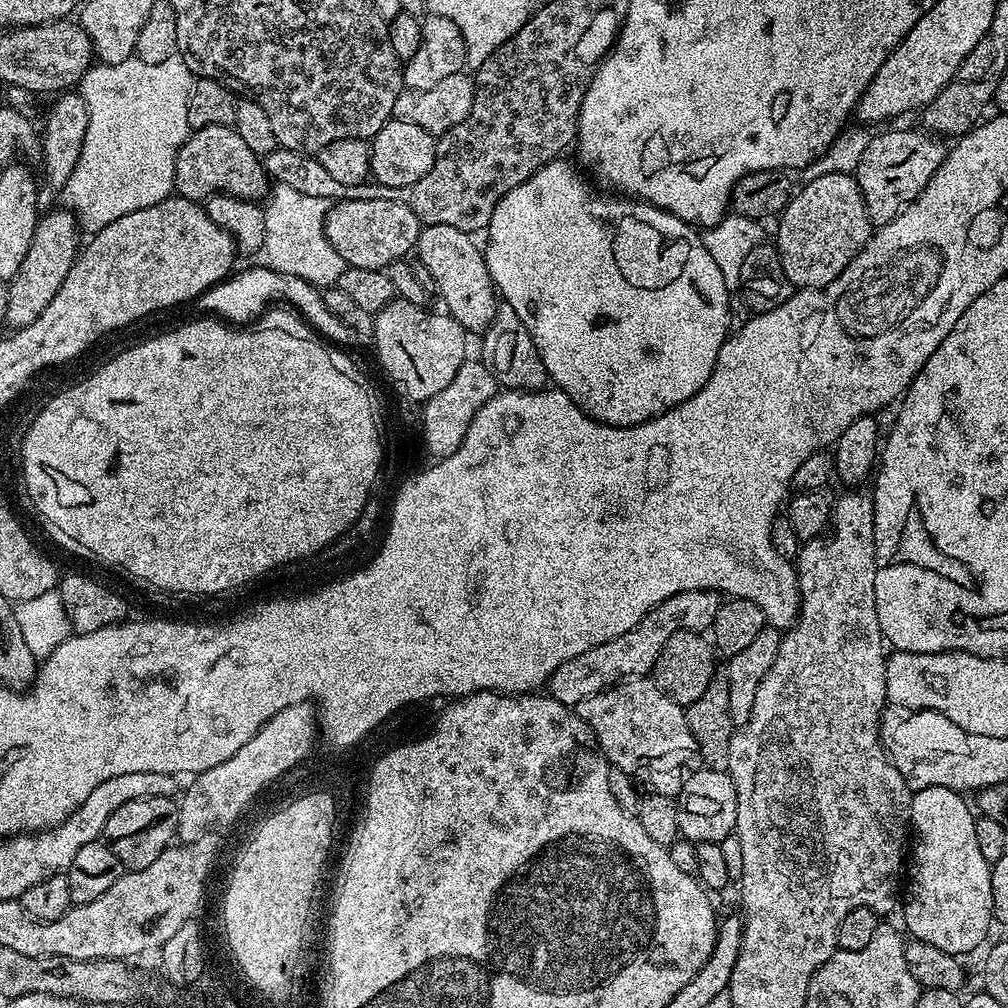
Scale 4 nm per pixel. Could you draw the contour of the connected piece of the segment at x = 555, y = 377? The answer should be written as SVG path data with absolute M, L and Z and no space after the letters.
M557 158L542 166L530 179L514 186L510 194L506 194L497 202L486 229L488 245L485 243L482 248L484 261L503 303L514 306L514 314L518 314L518 318L522 318L522 326L530 330L530 338L534 338L534 346L538 346L538 354L542 358L542 366L546 366L549 381L559 391L565 392L592 419L599 420L602 424L613 424L616 428L629 428L662 415L666 410L686 402L686 398L694 398L694 394L698 394L698 390L706 386L716 365L718 350L722 350L725 340L730 335L730 289L723 281L717 263L710 258L709 251L704 247L701 233L693 225L642 200L617 198L612 194L595 196L591 186L580 180L581 169L575 163L572 165L564 159Z

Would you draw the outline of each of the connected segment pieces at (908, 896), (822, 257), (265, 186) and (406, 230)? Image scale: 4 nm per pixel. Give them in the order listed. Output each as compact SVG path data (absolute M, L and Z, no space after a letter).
M926 786L926 790L918 790L912 792L912 807L910 809L910 828L914 833L914 839L910 844L910 868L912 864L912 885L907 888L902 896L902 908L904 904L904 924L908 927L907 935L913 940L921 940L922 942L930 942L930 946L938 946L938 950L946 950L951 956L960 956L964 952L972 952L984 939L988 936L988 927L993 927L994 917L992 914L992 891L990 890L990 878L992 877L992 865L986 858L982 858L982 853L978 851L978 841L974 835L974 826L977 817L974 815L974 808L971 803L968 804L963 795L954 790L950 790L946 786Z
M822 174L822 178L814 178L814 182L804 184L801 189L780 213L774 243L793 289L825 288L866 246L874 225L855 175Z
M206 126L195 129L178 150L174 178L175 191L186 199L197 202L217 194L260 202L270 192L270 177L264 168L263 159L242 142L233 127Z
M342 200L329 207L324 222L326 238L344 259L349 268L366 270L384 270L396 260L403 260L416 247L422 225L419 218L410 210L410 206L399 204L396 200Z

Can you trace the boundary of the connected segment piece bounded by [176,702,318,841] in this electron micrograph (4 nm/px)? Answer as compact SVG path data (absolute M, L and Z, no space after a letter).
M305 702L286 706L286 710L278 710L274 718L270 718L242 746L242 750L226 762L218 762L218 766L210 766L210 770L195 773L191 777L192 785L183 792L178 800L177 837L181 841L194 840L207 833L208 828L220 828L223 824L232 824L244 812L244 807L261 791L267 789L276 774L282 772L293 760L307 752L308 744L318 739L318 712L311 703Z

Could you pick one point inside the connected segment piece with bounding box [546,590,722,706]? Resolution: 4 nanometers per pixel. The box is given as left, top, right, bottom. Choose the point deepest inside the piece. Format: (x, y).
(632, 655)

